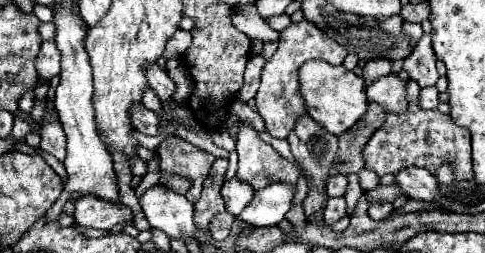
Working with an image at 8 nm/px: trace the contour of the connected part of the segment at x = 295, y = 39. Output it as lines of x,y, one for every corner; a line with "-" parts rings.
302,20
298,24
290,24
286,30
280,32
278,50
274,56
266,62
262,68
262,82
256,94
256,108
266,124
266,132
274,138
288,138
290,130
294,128
294,122
306,112
306,102
300,96
300,82
298,82
298,70
304,62
320,58
324,62
330,62
334,66
342,64
346,58
346,48
340,46
336,40
332,40
328,34
318,30
312,22

